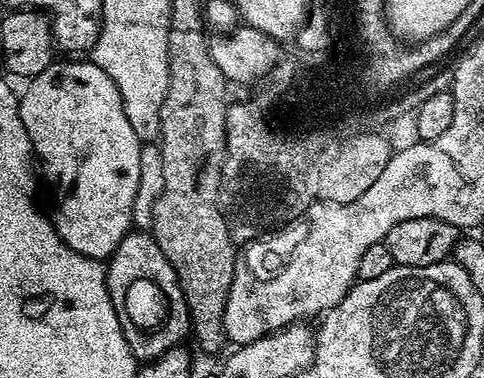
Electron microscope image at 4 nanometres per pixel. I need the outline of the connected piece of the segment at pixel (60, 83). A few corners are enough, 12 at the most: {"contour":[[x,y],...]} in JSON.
{"contour":[[53,62],[21,122],[53,223],[103,262],[133,228],[141,141],[109,74]]}

